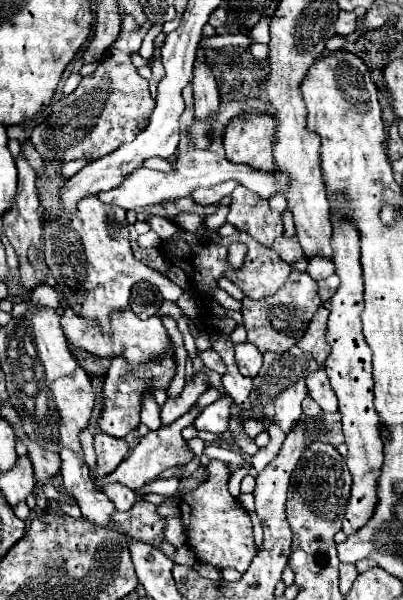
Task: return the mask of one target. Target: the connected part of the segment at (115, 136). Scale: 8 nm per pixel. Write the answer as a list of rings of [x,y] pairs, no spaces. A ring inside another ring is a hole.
[[[132,17],[122,19],[122,31],[112,45],[112,57],[104,59],[98,65],[96,73],[84,77],[78,89],[58,103],[54,103],[48,119],[32,129],[32,143],[44,161],[76,161],[86,157],[90,161],[100,159],[116,151],[122,143],[132,141],[138,121],[150,117],[154,109],[154,99],[148,91],[148,81],[136,73],[136,67],[130,61],[130,53],[140,49],[140,43],[148,31],[148,25],[142,29],[134,27]]]

